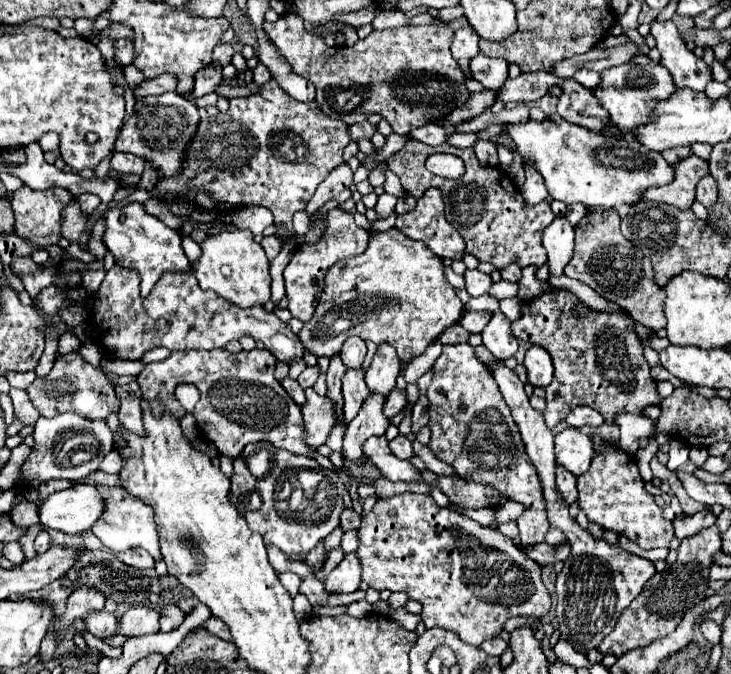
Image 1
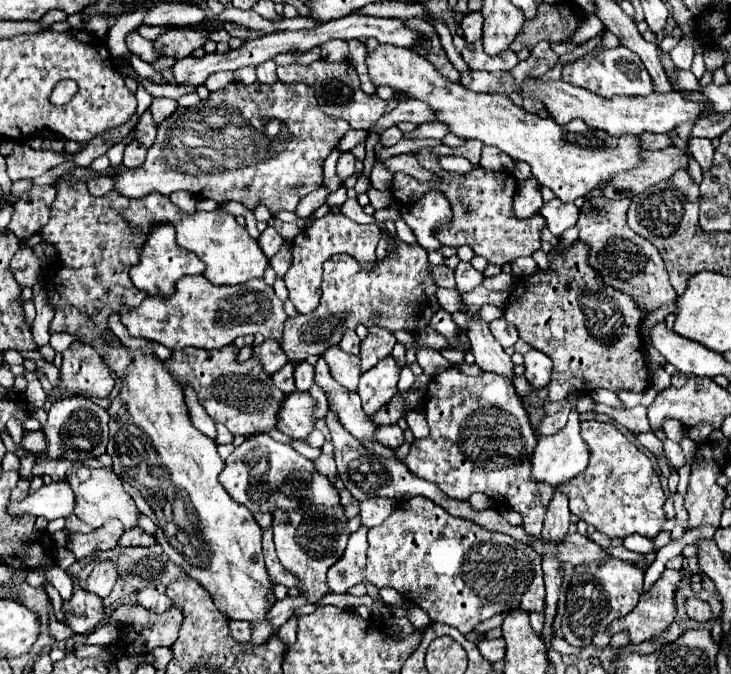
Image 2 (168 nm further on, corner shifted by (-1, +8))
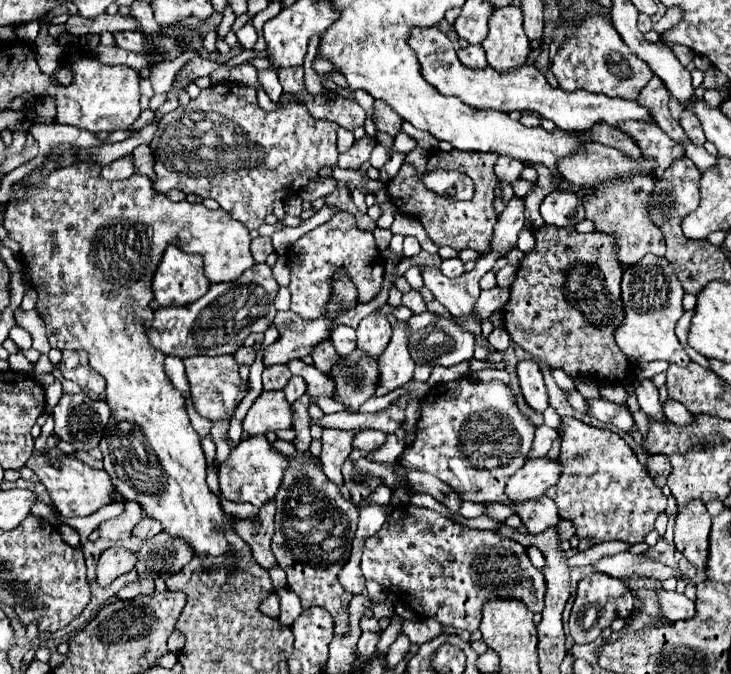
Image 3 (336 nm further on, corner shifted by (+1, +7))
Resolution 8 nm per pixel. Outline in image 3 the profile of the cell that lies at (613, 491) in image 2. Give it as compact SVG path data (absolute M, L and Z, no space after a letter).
M562 418L562 450L558 460L564 464L564 472L556 486L548 488L546 496L558 506L560 518L568 518L576 524L576 534L580 538L592 536L598 542L624 540L630 544L642 542L646 534L654 528L656 516L666 510L666 496L656 486L648 470L640 464L634 450L614 432L606 428L594 428L576 418Z

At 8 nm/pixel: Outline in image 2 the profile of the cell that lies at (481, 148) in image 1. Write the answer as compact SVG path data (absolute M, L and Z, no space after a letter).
M484 147L480 165L486 169L496 169L496 171L510 171L510 173L514 171L514 161L508 155L502 155L498 147Z

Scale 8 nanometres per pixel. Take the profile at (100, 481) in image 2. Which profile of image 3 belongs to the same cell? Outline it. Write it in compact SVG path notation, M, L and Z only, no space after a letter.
M50 448L48 452L42 452L44 456L32 456L26 466L32 468L40 482L48 488L58 512L66 518L70 516L92 516L94 512L98 512L102 506L112 504L114 502L114 494L116 494L116 486L112 484L112 478L108 476L108 472L104 470L96 470L88 464L84 464L82 460L62 454L56 448Z

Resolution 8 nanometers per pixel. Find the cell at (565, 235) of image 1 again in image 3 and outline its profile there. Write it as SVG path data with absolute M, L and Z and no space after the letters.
M570 190L550 192L540 204L540 214L546 224L554 226L574 226L584 220L582 202Z

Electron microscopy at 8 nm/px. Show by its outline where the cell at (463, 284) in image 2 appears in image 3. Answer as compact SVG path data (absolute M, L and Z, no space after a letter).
M450 258L450 260L442 260L442 274L446 274L448 278L458 278L464 274L464 262L460 258Z

